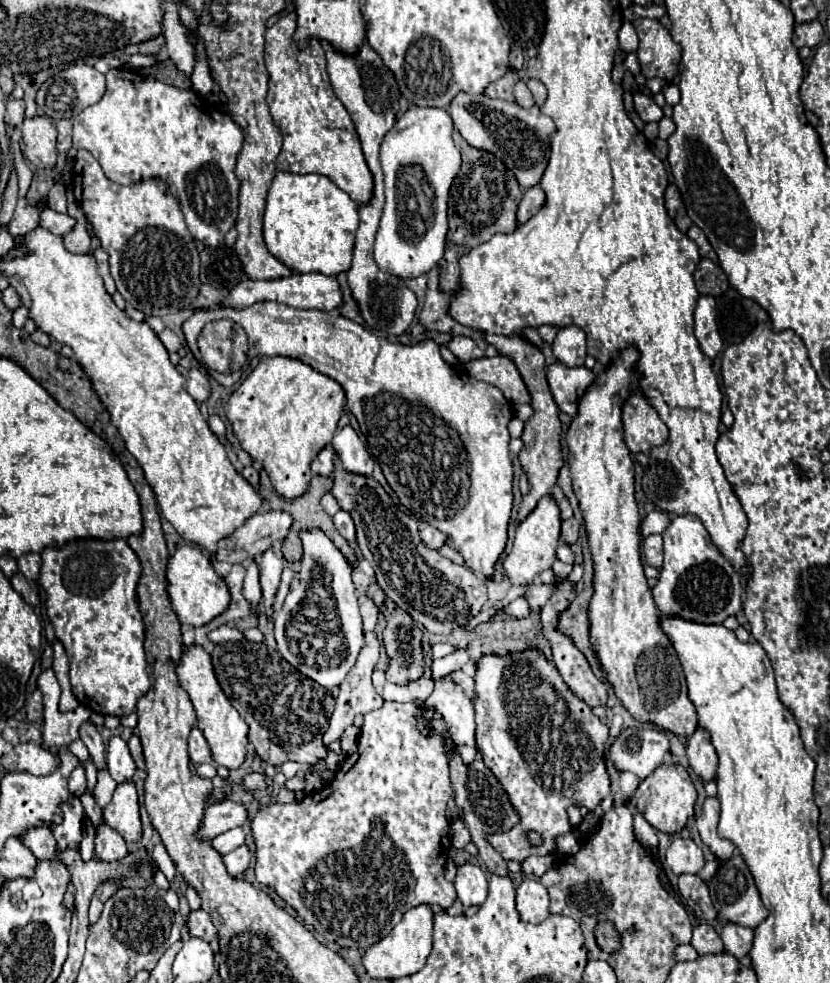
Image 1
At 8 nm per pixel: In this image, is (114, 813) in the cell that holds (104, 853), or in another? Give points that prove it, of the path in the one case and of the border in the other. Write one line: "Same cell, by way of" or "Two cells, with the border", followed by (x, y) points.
Two cells, with the border (104, 820), (105, 823), (109, 824), (109, 827), (112, 827), (115, 831), (117, 831), (117, 833), (120, 833), (123, 836), (125, 843), (130, 848)

